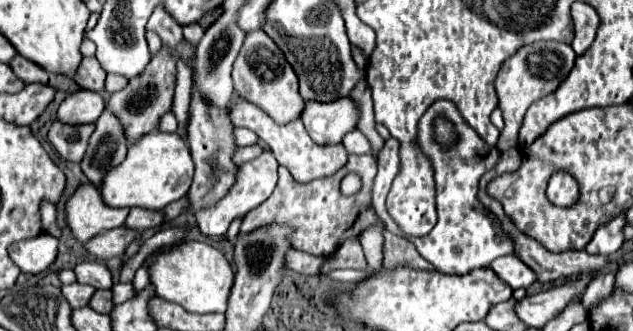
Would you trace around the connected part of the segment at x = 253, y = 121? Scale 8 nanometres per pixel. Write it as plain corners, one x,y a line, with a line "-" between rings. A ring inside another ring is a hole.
236,95
230,99
228,113
230,113
232,125
234,127
246,127
246,129
254,131
260,137
260,141
272,149
278,163
284,165
298,183
308,183
308,181
314,181
318,177
332,175
334,171
338,171
340,167
346,165
344,145
340,145
340,143
338,145
316,145
310,139
310,135
306,133
300,119
294,119
294,121
286,123
286,125
278,125
260,107
256,107
254,103
250,103
250,101
242,99
242,97
236,97

